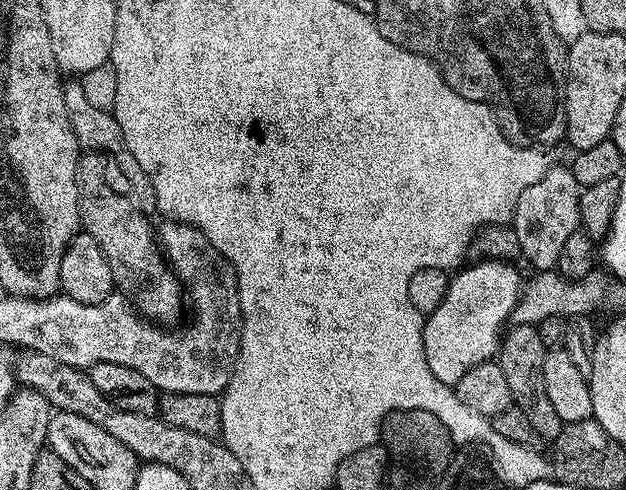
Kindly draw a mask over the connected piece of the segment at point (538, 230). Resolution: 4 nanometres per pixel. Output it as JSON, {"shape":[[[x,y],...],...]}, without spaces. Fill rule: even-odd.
{"shape":[[[550,166],[540,178],[540,182],[532,182],[532,186],[528,186],[524,194],[520,194],[520,202],[516,202],[512,227],[516,230],[516,238],[520,238],[522,256],[530,259],[535,264],[535,269],[553,269],[563,259],[566,241],[583,223],[582,191],[569,167]]]}

